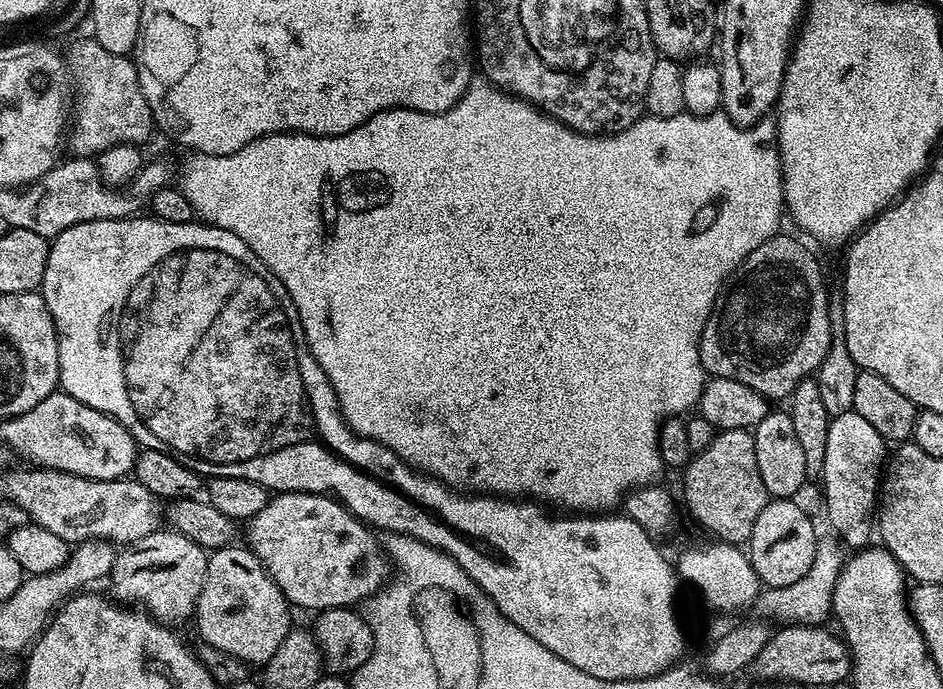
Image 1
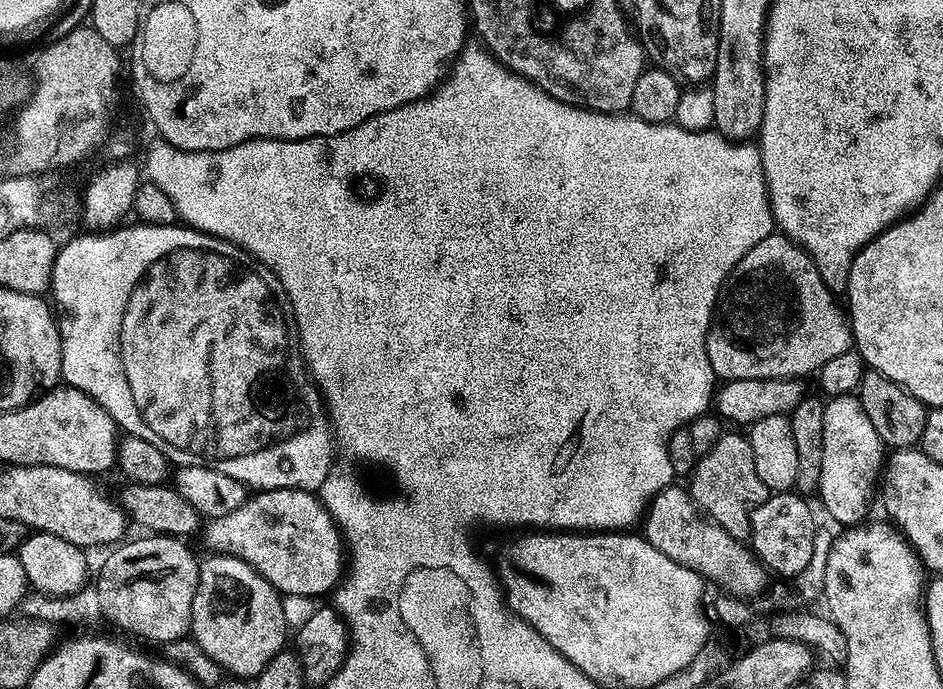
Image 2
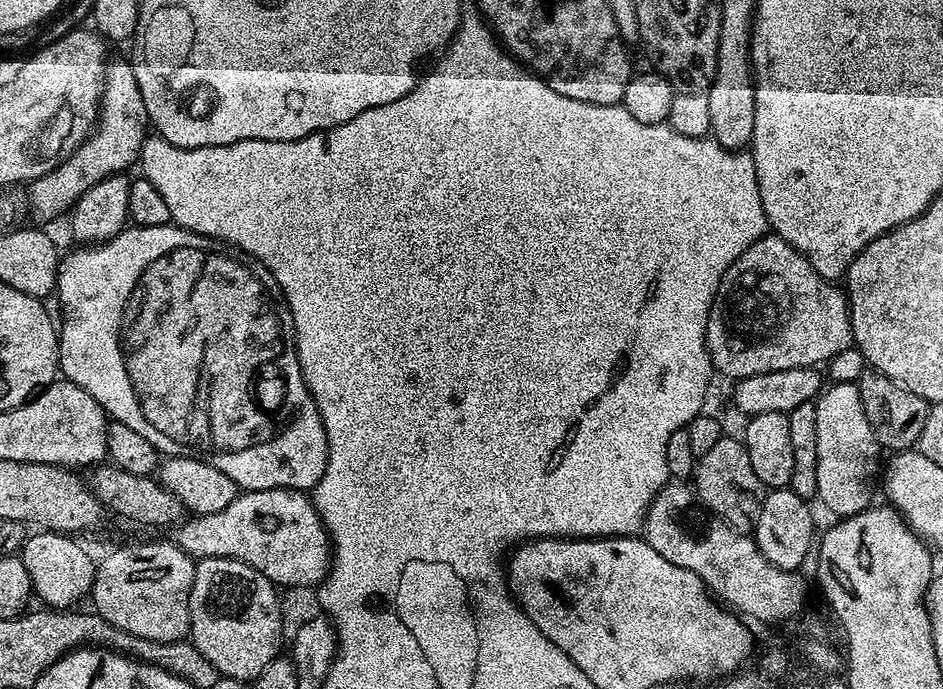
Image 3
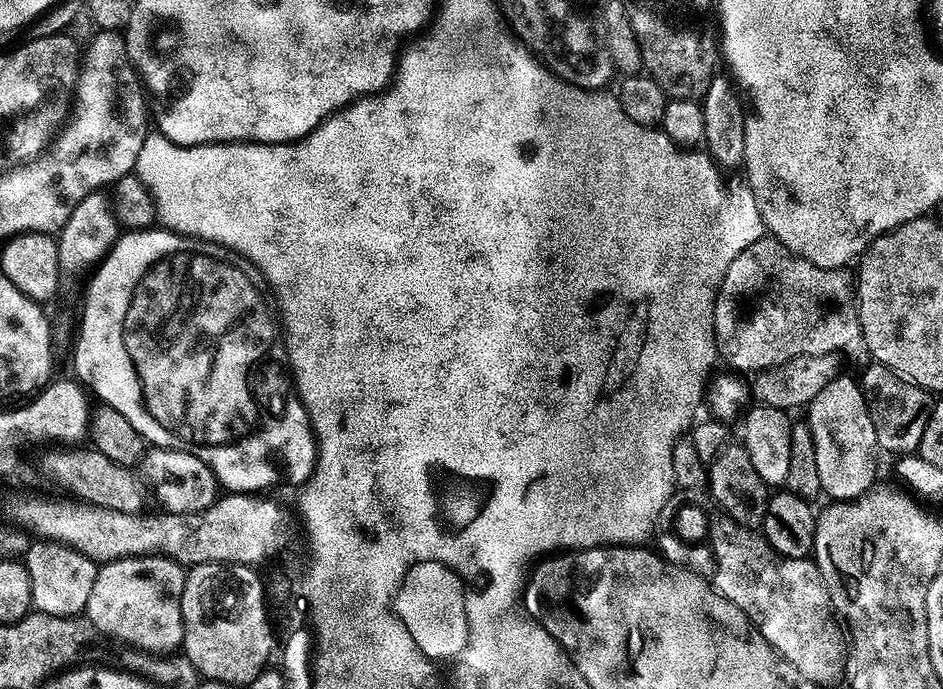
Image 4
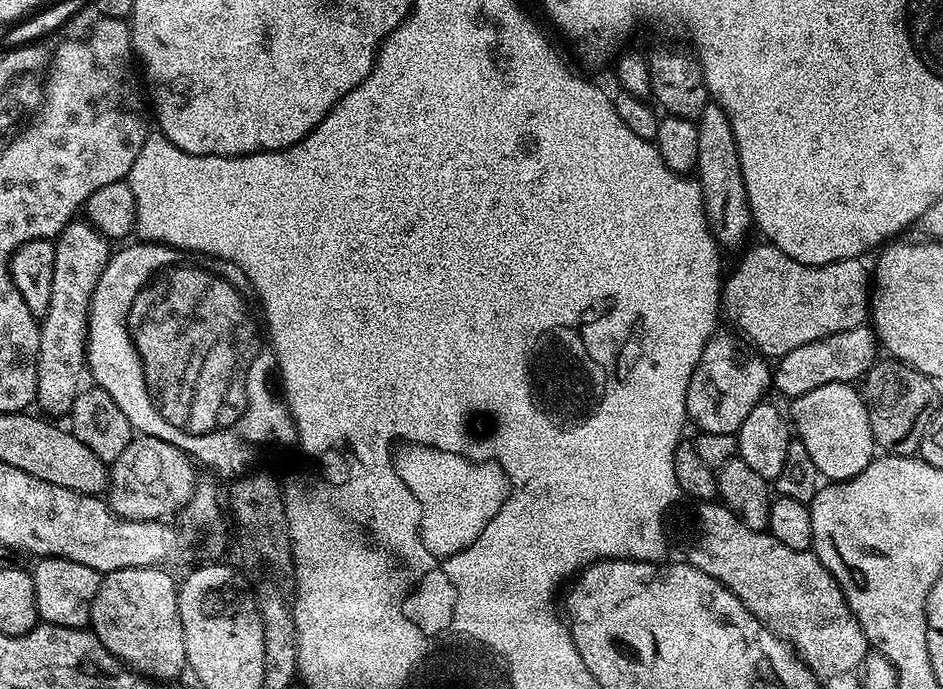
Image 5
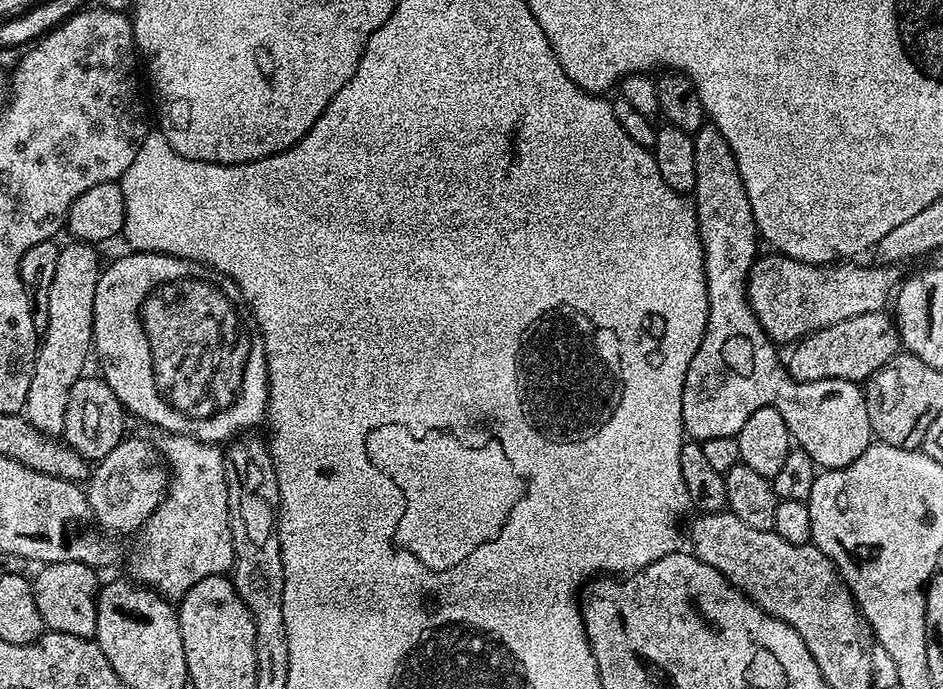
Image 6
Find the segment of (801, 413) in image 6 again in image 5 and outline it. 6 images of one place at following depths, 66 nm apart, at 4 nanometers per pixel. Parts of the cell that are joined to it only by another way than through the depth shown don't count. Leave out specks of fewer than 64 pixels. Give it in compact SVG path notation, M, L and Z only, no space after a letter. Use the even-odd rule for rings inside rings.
M712 102L696 120L698 130L698 162L694 172L700 181L704 195L704 213L708 225L721 245L740 244L748 227L753 227L752 211L748 209L748 195L744 179L740 173L738 150L730 126L730 118L720 109L719 104ZM720 335L708 339L698 366L690 374L686 410L688 420L696 423L700 432L735 434L746 422L746 414L765 399L764 391L773 383L774 372L765 357L749 350L735 335ZM827 384L791 401L791 427L806 446L810 458L814 458L814 466L818 466L821 477L828 482L854 478L874 459L877 451L864 397L854 389L852 384Z

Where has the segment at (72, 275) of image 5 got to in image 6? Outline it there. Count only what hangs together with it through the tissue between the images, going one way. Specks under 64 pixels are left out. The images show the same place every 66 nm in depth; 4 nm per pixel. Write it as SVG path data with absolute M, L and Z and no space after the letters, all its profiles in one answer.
M65 243L58 254L54 282L46 286L46 330L36 350L34 374L30 378L30 390L26 390L22 415L47 436L63 437L71 387L85 375L84 363L88 356L90 360L94 348L94 298L102 271L100 256L96 252L99 251L91 244Z

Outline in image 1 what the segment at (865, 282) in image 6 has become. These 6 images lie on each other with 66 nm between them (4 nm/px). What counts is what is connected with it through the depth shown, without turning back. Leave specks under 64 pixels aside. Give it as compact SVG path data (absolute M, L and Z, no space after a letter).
M777 234L754 250L725 280L700 339L700 361L709 377L734 378L776 402L791 397L798 382L809 379L830 349L829 289L824 288L820 264L808 248Z

